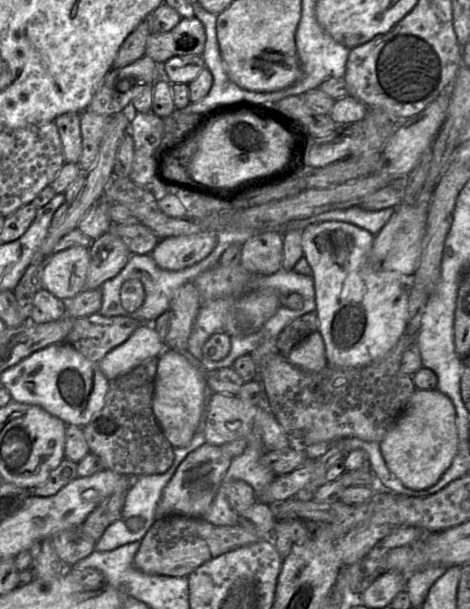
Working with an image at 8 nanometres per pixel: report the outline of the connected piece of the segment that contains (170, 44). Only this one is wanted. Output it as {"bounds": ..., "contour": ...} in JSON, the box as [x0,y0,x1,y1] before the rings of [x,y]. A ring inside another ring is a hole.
{"bounds":[145,17,206,66],"contour":[[[197,17],[182,18],[171,30],[151,33],[145,55],[161,66],[175,55],[202,55],[206,42],[205,26]]]}

